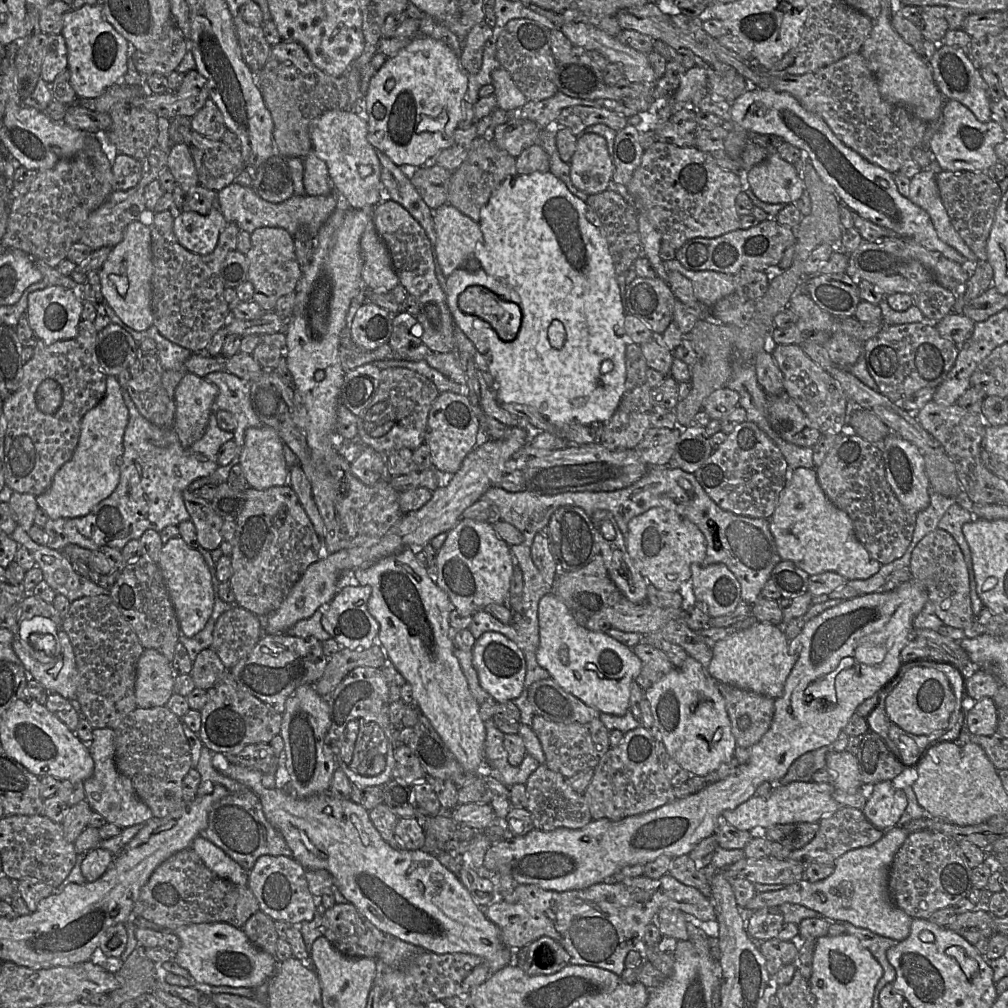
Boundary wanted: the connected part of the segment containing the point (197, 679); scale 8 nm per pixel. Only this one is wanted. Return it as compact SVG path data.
M208 647L200 651L193 661L191 677L197 688L209 690L219 678L224 675L226 668L218 655Z

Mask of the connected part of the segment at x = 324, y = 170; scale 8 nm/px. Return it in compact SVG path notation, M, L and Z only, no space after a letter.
M313 149L303 158L303 183L307 195L327 195L334 191L327 165Z

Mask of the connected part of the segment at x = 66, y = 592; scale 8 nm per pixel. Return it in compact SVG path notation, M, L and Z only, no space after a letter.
M17 526L10 536L31 553L36 566L41 569L43 580L56 594L61 594L72 602L85 596L108 593L90 579L77 574L62 551L35 543L22 527Z

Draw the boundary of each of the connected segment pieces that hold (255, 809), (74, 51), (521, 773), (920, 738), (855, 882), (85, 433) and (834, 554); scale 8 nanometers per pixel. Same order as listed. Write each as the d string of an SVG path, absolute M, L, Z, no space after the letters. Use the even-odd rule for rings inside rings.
M203 746L196 770L201 781L211 781L228 789L229 794L216 802L208 813L206 828L200 836L219 847L247 872L261 856L293 857L282 834L267 820L258 796L241 782L225 776L212 763L214 753Z
M84 5L64 15L62 35L68 50L71 85L78 99L92 99L123 81L133 47L103 16L102 6Z
M493 718L485 722L485 729L485 762L483 762L479 774L490 775L507 787L514 784L525 785L529 776L539 766L539 763L526 753L520 765L512 766L504 749L503 739L505 734L496 727Z
M949 719L948 726L945 729L937 730L931 734L928 735L915 735L912 733L909 733L899 726L897 726L894 723L889 724L889 738L895 743L897 746L899 753L896 754L897 757L900 759L900 761L906 765L911 765L915 762L915 757L918 756L928 745L932 743L938 743L933 742L937 740L939 737L941 737L947 730L951 728L951 723L953 719Z
M897 826L883 832L883 836L874 844L850 850L840 856L835 862L833 873L826 879L815 883L800 880L781 890L757 893L744 911L748 916L765 907L799 904L820 913L824 918L848 922L896 942L905 940L910 934L913 918L892 903L888 891L888 874L897 851L909 833L905 828Z
M106 377L103 399L89 410L81 421L80 436L72 458L54 475L47 491L36 496L38 508L50 519L82 517L117 487L124 453L123 437L129 412L122 397L117 377Z
M797 468L790 472L774 513L769 518L770 532L782 560L790 560L810 576L836 572L848 580L867 579L882 566L857 539L848 514L825 495L815 468Z

